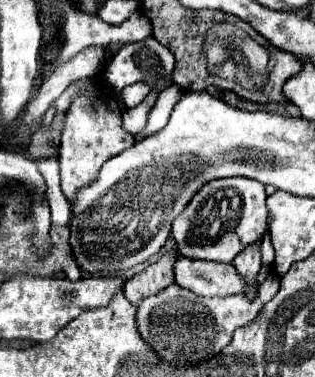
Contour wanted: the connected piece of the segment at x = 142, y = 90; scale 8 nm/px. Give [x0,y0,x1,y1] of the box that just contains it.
[123,83,149,109]

